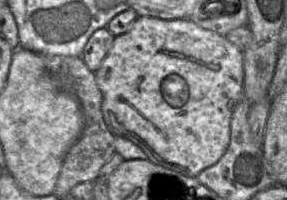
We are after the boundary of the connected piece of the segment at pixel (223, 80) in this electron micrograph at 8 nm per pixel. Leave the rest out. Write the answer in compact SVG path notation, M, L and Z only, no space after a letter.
M138 16L126 32L114 36L112 46L101 66L94 72L98 88L102 93L102 113L108 130L139 146L150 162L170 169L184 177L197 177L201 171L214 165L226 152L230 143L231 118L236 105L244 93L244 55L225 36L202 28L190 19L164 20L150 16Z

